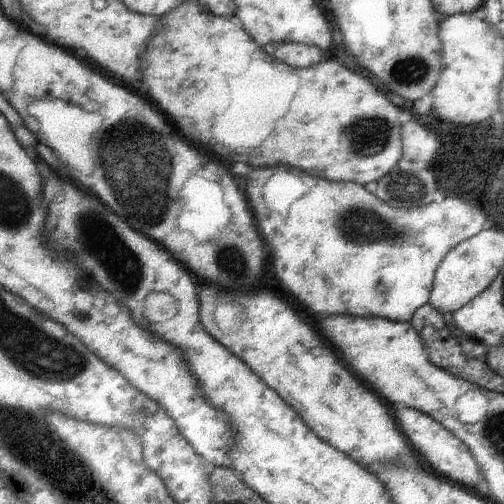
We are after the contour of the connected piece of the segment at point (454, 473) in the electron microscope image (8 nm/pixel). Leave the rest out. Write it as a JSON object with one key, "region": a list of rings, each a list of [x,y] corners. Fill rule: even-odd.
{"region":[[[404,406],[394,407],[393,417],[396,419],[401,432],[410,440],[410,444],[422,454],[422,457],[425,458],[426,462],[428,461],[434,470],[464,486],[474,484],[475,488],[476,484],[480,484],[484,476],[482,476],[480,466],[476,464],[473,454],[470,454],[468,446],[456,438],[456,435],[452,434],[450,430],[436,422],[436,419],[419,410]]]}

